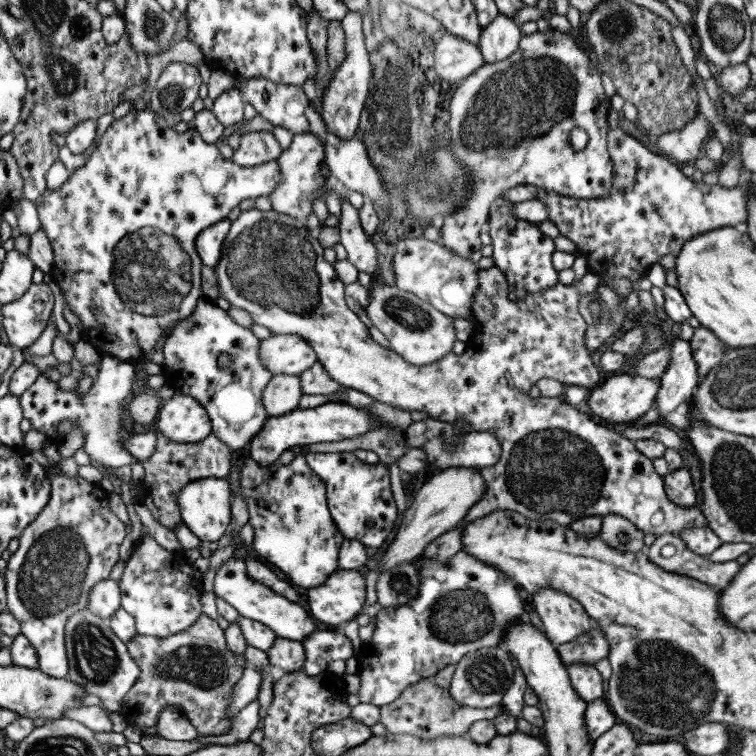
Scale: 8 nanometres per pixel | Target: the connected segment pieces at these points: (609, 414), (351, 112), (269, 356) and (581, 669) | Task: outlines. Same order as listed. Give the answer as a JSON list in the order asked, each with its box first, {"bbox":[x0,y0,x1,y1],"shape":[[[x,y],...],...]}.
[{"bbox":[586,371,659,423],"shape":[[[620,371],[590,389],[586,400],[587,409],[592,418],[599,417],[607,423],[636,423],[651,408],[659,388],[658,379],[643,378]]]},{"bbox":[320,11,371,138],"shape":[[[348,11],[340,20],[340,23],[344,32],[345,58],[343,58],[339,67],[335,69],[333,77],[329,79],[327,88],[321,94],[320,117],[324,122],[324,127],[331,134],[339,138],[351,138],[355,136],[354,132],[362,114],[363,103],[368,95],[371,65],[368,62],[365,45],[363,45],[364,36],[361,33],[360,14]]]},{"bbox":[258,334,316,376],"shape":[[[296,334],[269,335],[258,344],[258,357],[272,375],[295,376],[316,361],[309,344]]]},{"bbox":[565,663,604,704],"shape":[[[571,663],[565,667],[573,692],[577,693],[586,704],[594,698],[601,697],[604,688],[602,678],[593,665]]]}]

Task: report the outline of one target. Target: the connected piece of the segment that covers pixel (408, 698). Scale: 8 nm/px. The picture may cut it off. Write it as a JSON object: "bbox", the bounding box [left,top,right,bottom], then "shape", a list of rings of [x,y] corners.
{"bbox":[379,678,503,740],"shape":[[[428,678],[419,679],[407,687],[393,702],[379,707],[379,720],[389,734],[409,734],[429,740],[438,736],[461,736],[476,720],[492,720],[503,712],[502,706],[471,708],[449,697],[449,688],[437,687]]]}

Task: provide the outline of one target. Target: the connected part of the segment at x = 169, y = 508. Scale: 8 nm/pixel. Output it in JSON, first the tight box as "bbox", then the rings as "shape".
{"bbox":[138,432,231,529],"shape":[[[155,432],[155,452],[143,463],[143,480],[140,482],[141,488],[138,498],[143,500],[145,505],[155,520],[165,528],[174,529],[180,521],[180,514],[176,503],[176,496],[183,486],[189,482],[201,480],[203,478],[224,479],[229,473],[231,464],[231,450],[219,441],[215,436],[208,435],[203,440],[195,443],[177,443],[163,437],[159,432]]]}

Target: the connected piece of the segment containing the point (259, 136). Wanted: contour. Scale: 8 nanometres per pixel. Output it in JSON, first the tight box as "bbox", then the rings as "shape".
{"bbox":[231,131,281,166],"shape":[[[251,131],[240,135],[235,150],[232,150],[231,160],[239,166],[255,166],[267,161],[276,160],[281,148],[269,131]]]}

